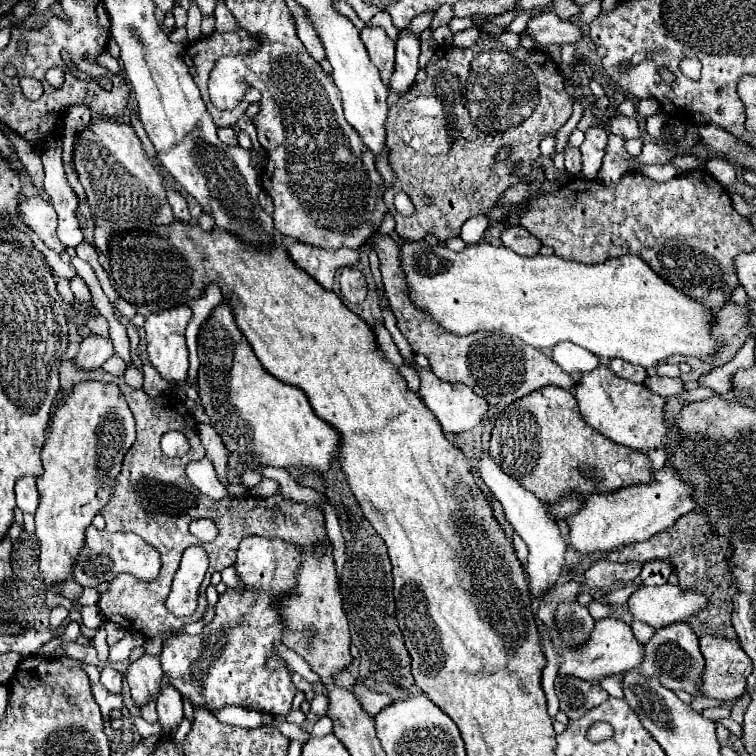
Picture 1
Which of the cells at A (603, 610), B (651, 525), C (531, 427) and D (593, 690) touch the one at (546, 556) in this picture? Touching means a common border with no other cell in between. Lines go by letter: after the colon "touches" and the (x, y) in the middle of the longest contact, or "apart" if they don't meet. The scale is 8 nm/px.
A: apart
B: touches (566, 538)
C: touches (517, 481)
D: apart

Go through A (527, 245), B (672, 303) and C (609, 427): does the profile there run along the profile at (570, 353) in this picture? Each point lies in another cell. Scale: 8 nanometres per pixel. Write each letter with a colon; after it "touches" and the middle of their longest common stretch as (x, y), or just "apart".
A: apart
B: touches (577, 345)
C: touches (589, 371)

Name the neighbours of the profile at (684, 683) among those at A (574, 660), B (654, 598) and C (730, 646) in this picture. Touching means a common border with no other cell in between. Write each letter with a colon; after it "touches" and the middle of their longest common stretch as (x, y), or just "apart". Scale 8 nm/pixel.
A: touches (641, 660)
B: touches (671, 623)
C: touches (704, 665)

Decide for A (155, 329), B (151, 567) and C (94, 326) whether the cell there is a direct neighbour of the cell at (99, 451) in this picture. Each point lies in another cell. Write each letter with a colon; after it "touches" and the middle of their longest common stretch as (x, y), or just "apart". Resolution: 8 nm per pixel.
A: apart
B: touches (80, 551)
C: apart

